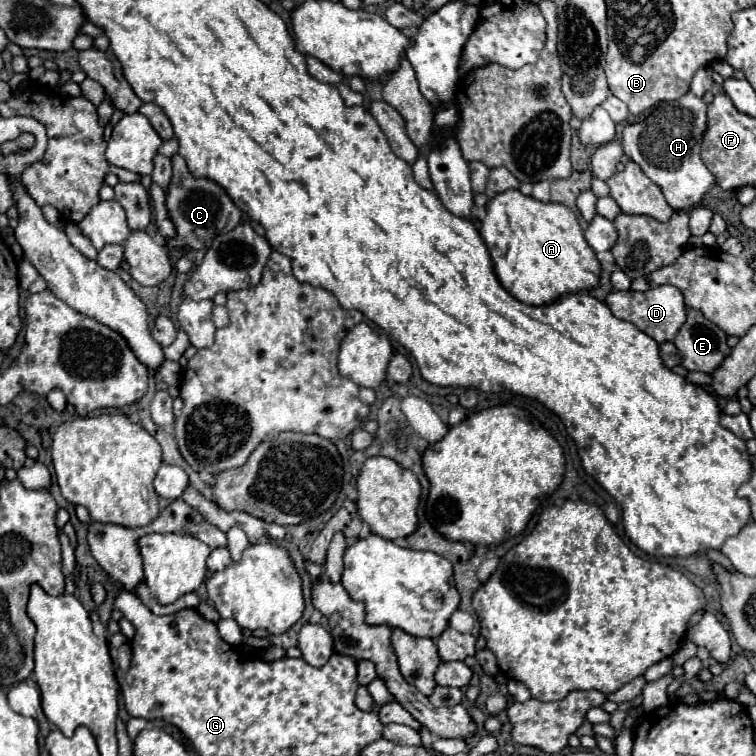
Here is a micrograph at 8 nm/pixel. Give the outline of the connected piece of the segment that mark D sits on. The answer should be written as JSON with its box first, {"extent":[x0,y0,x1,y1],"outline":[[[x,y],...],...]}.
{"extent":[606,285,684,343],"outline":[[[660,285],[652,287],[648,291],[610,291],[606,295],[606,305],[612,309],[612,313],[624,321],[634,323],[642,333],[652,337],[658,343],[672,341],[676,337],[680,325],[684,323],[684,297],[674,285]]]}

